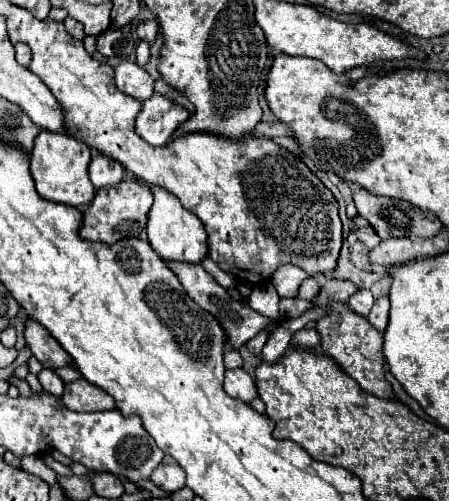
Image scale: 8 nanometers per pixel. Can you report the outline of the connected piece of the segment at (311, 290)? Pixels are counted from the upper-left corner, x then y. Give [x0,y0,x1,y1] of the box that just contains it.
[297,278,319,300]

